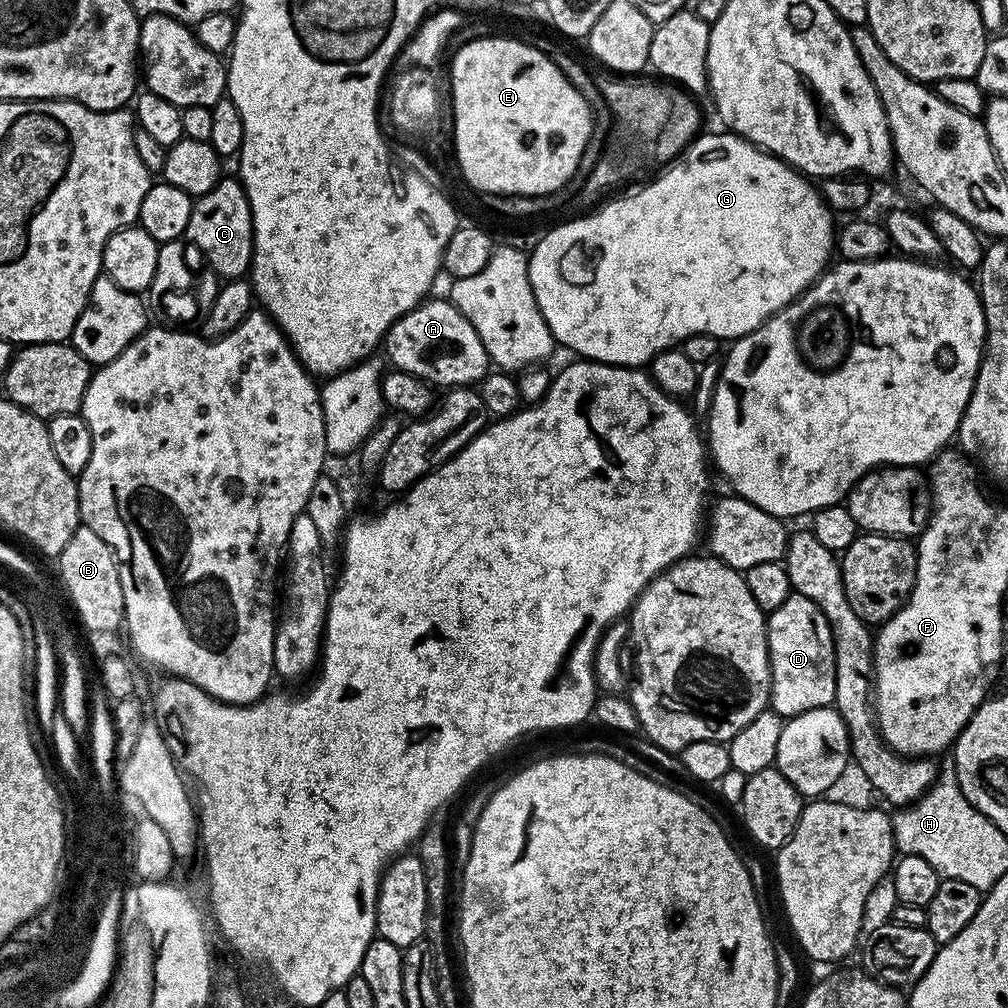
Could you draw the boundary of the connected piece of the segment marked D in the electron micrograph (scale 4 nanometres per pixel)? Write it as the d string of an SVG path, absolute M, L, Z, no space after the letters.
M793 594L778 610L767 613L766 623L772 671L770 707L785 718L829 707L834 698L834 642L820 607L810 598Z

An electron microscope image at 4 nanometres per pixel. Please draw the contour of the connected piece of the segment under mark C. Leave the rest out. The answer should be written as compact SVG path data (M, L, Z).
M221 178L206 194L195 197L184 236L204 255L205 265L225 281L239 280L251 269L252 211L239 179Z

